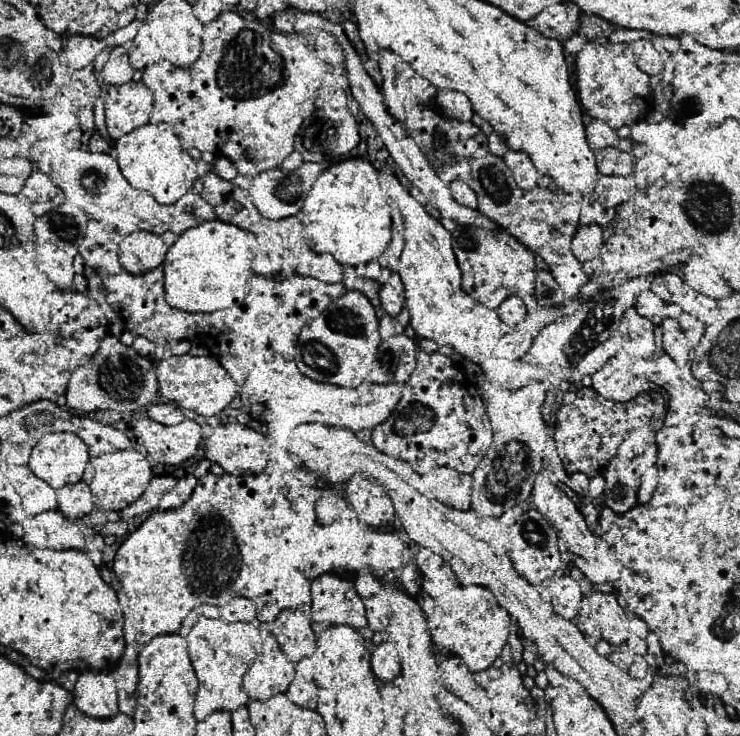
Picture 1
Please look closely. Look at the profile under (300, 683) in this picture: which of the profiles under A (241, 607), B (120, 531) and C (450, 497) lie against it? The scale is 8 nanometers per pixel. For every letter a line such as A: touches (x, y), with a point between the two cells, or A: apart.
A: apart
B: apart
C: apart

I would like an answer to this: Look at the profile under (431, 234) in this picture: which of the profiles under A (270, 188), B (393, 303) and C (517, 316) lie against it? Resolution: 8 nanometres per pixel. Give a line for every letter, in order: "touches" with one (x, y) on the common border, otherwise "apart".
A: apart
B: touches (403, 286)
C: touches (499, 317)

